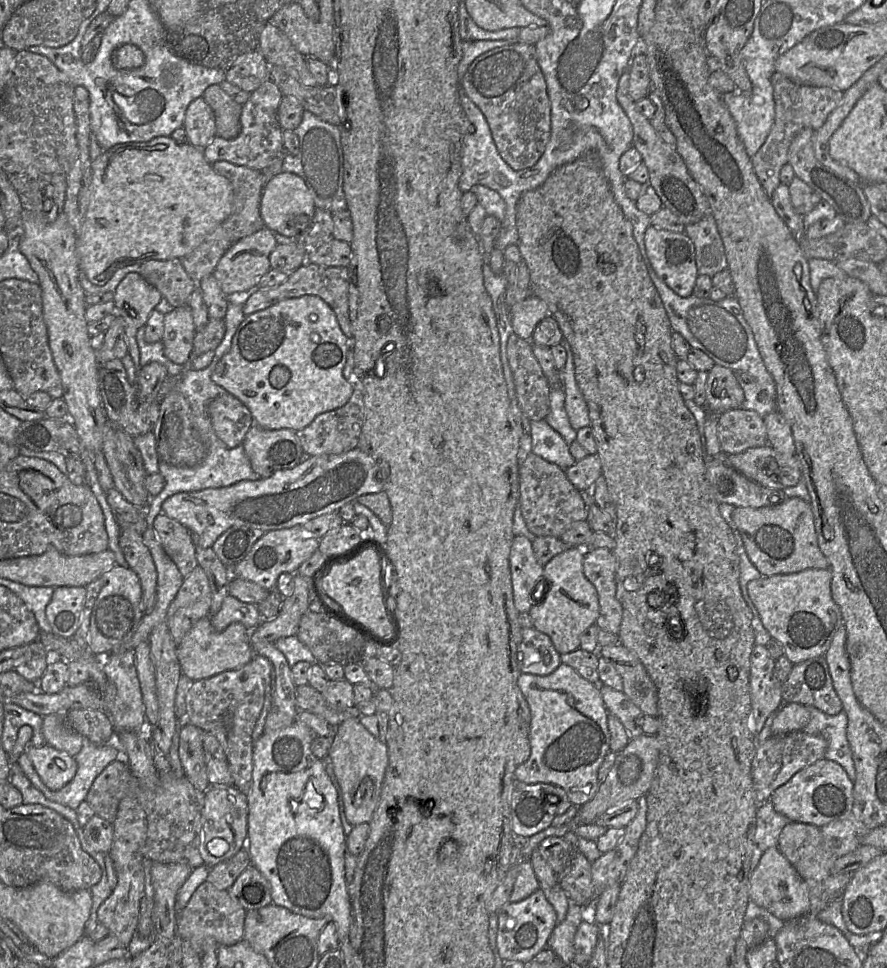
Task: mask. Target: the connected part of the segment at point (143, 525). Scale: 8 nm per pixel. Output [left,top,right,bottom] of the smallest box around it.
[106,487,151,541]

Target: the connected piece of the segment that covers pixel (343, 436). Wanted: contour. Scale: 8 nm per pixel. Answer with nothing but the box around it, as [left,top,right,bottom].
[295,387,363,457]

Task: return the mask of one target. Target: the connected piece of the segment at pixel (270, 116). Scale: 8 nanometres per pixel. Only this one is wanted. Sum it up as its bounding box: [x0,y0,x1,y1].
[203,79,284,171]

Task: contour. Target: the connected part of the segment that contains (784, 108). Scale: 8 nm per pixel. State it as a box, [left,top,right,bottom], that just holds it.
[751,71,845,197]

